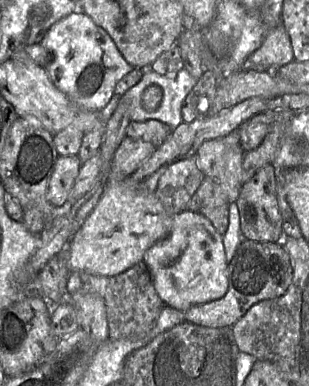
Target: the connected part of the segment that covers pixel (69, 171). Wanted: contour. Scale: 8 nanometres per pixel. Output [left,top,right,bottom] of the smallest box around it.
[47,155,80,206]

